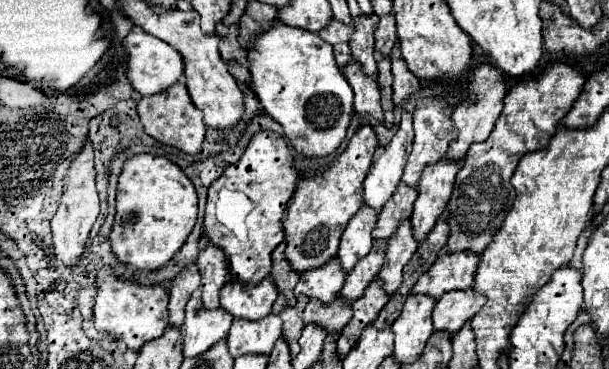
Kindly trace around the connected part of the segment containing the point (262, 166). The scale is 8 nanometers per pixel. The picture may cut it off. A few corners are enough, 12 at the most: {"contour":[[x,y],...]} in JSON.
{"contour":[[262,129],[210,185],[204,229],[244,285],[268,275],[298,173]]}

